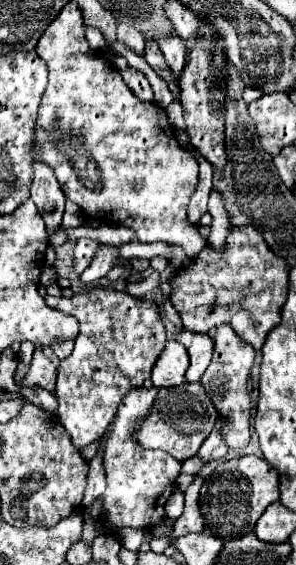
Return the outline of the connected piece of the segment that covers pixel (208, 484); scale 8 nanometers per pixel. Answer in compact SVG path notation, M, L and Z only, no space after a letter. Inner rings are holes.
M242 456L220 462L200 490L200 512L208 532L220 540L234 540L250 534L266 506L278 500L278 486L278 472L264 458Z

